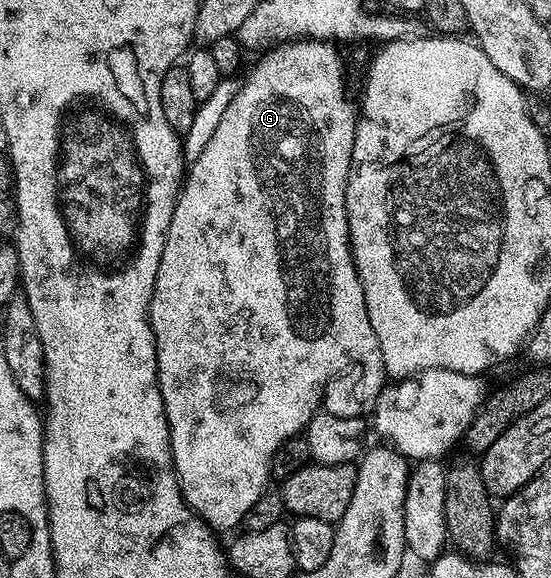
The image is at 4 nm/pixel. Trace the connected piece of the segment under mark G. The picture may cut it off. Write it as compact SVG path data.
M300 37L294 41L280 43L268 50L267 55L251 72L247 75L247 80L242 80L237 97L225 109L225 117L217 124L217 130L213 132L213 137L209 140L209 145L201 149L197 158L190 160L189 166L185 171L185 178L181 184L179 198L175 201L173 217L169 225L169 233L165 237L165 249L161 253L161 265L157 265L157 281L155 282L155 292L151 298L151 304L147 310L147 322L151 325L151 333L155 342L155 357L157 359L157 381L161 389L161 401L165 407L165 417L169 425L169 441L171 442L171 460L175 466L175 475L179 479L179 488L183 494L183 499L187 506L216 533L222 531L234 532L242 524L245 513L257 502L257 497L268 490L269 480L271 479L271 462L273 453L285 441L296 438L306 428L307 422L315 416L320 410L323 402L323 390L326 383L341 370L351 366L351 362L361 359L363 362L370 363L372 370L382 368L383 358L381 349L377 341L377 333L373 333L373 325L369 325L369 313L365 309L365 293L361 289L359 274L355 269L355 262L351 257L351 239L347 236L347 206L345 205L345 193L347 192L347 178L351 172L351 158L353 157L353 141L355 140L355 125L357 122L357 107L347 100L347 79L343 76L343 59L339 56L339 51L334 42L326 39L311 39Z

